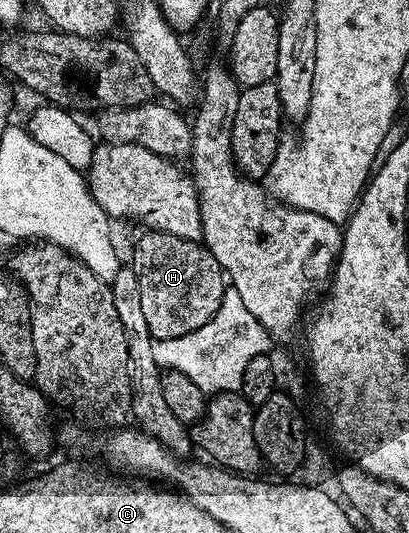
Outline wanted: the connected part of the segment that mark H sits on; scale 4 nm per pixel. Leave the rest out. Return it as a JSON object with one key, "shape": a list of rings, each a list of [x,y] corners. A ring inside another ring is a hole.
{"shape":[[[166,232],[142,233],[133,248],[131,267],[139,280],[147,330],[154,340],[191,334],[219,310],[227,287],[227,273],[204,243]]]}

